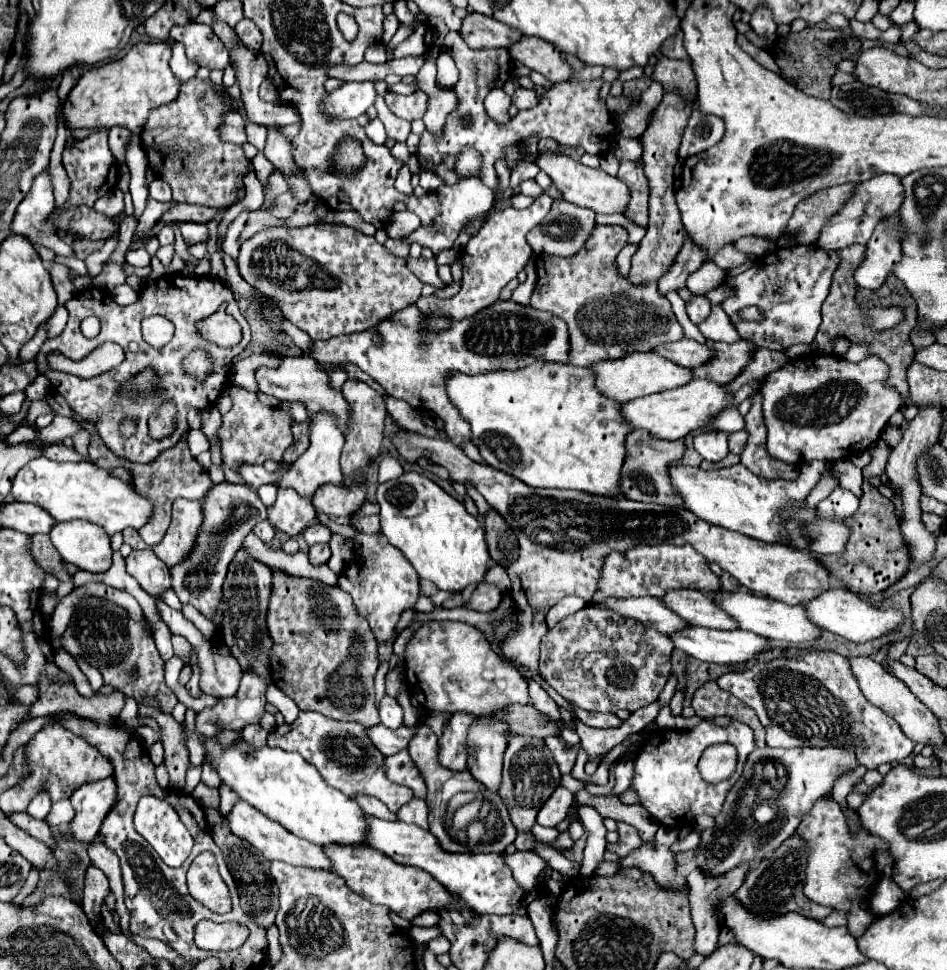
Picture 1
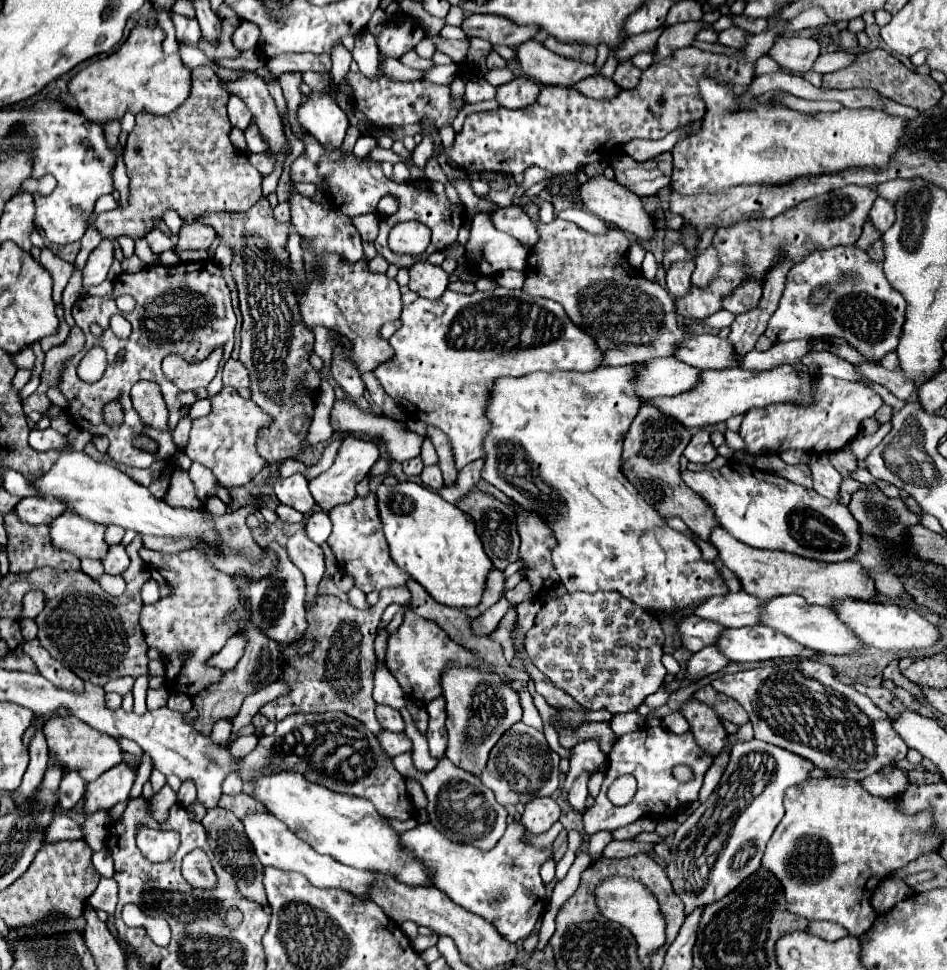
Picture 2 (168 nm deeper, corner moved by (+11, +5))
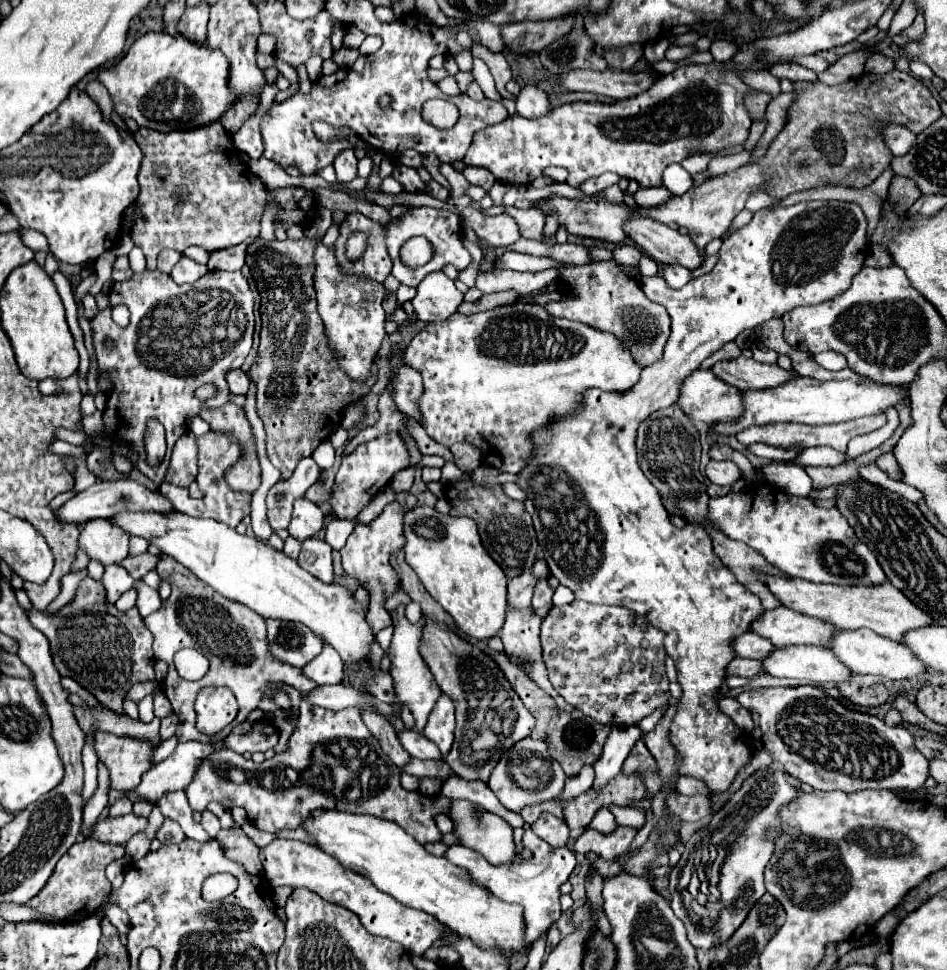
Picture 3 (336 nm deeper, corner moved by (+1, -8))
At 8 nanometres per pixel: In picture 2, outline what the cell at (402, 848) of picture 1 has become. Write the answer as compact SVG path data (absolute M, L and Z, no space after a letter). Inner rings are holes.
M418 823L414 829L398 833L402 851L414 853L416 861L428 871L434 887L444 891L460 907L494 923L498 933L514 943L534 931L538 917L542 917L546 909L546 891L538 871L540 865L552 857L552 847L538 851L524 845L522 837L522 829L516 823L510 823L500 843L496 843L494 849L484 851L446 839L430 823Z

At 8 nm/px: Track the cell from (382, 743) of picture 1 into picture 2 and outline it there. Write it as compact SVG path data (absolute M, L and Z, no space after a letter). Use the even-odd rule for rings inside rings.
M380 731L376 735L380 739L380 745L384 747L384 751L390 755L390 757L396 757L400 753L406 753L412 749L412 741L406 737L406 733L392 733L392 731Z

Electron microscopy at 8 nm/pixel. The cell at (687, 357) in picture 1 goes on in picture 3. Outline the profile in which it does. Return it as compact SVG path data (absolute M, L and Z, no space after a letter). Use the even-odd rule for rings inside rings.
M744 356L736 360L716 362L712 372L726 380L726 384L732 384L740 390L776 388L778 384L786 384L786 380L794 378L790 370L782 370L778 364L762 364L756 362L754 358Z

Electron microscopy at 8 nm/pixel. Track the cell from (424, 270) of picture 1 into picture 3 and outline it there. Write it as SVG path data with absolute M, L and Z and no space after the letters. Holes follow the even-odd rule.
M444 272L428 274L412 300L420 322L444 322L462 304L464 296Z

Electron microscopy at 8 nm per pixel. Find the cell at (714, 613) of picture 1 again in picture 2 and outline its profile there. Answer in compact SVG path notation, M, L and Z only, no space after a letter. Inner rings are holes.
M738 591L706 599L702 605L694 607L694 615L706 621L716 621L722 627L744 627L760 623L758 605L760 599Z

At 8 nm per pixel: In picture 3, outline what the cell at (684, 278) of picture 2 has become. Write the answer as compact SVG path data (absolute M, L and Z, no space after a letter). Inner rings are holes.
M666 264L662 268L662 278L666 280L666 284L670 284L670 288L682 288L690 282L690 276L692 272L680 264Z

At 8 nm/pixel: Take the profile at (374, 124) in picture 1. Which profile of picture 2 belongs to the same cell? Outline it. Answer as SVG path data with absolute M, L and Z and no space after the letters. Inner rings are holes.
M360 135L354 145L354 153L358 157L366 157L374 147L376 147L376 139L372 135Z

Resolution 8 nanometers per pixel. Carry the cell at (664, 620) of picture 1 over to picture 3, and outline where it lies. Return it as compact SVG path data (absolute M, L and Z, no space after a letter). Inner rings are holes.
M746 632L744 636L738 636L736 642L734 642L734 650L736 650L736 656L742 656L742 658L756 658L756 660L762 660L766 654L770 654L776 646L770 644L770 640L754 634L754 632Z

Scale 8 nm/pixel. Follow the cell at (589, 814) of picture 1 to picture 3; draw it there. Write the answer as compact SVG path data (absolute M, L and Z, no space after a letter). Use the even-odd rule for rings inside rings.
M634 724L630 728L612 728L610 736L604 744L602 758L596 762L596 780L594 788L604 786L614 774L622 770L622 764L626 756L630 754L630 748L634 748L636 740L642 738L642 730Z

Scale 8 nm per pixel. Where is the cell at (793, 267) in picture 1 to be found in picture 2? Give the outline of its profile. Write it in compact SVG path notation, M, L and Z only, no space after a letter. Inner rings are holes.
M854 245L834 247L826 251L812 251L800 263L788 271L786 289L778 303L776 313L768 321L766 337L772 343L792 341L792 339L814 339L822 335L842 337L852 347L856 347L864 357L880 361L888 351L894 351L900 341L900 331L904 325L904 297L886 281L882 273L882 263L872 263L868 255ZM842 273L854 273L854 281L842 281ZM820 285L832 285L832 293L826 305L812 307L808 297L812 289Z

